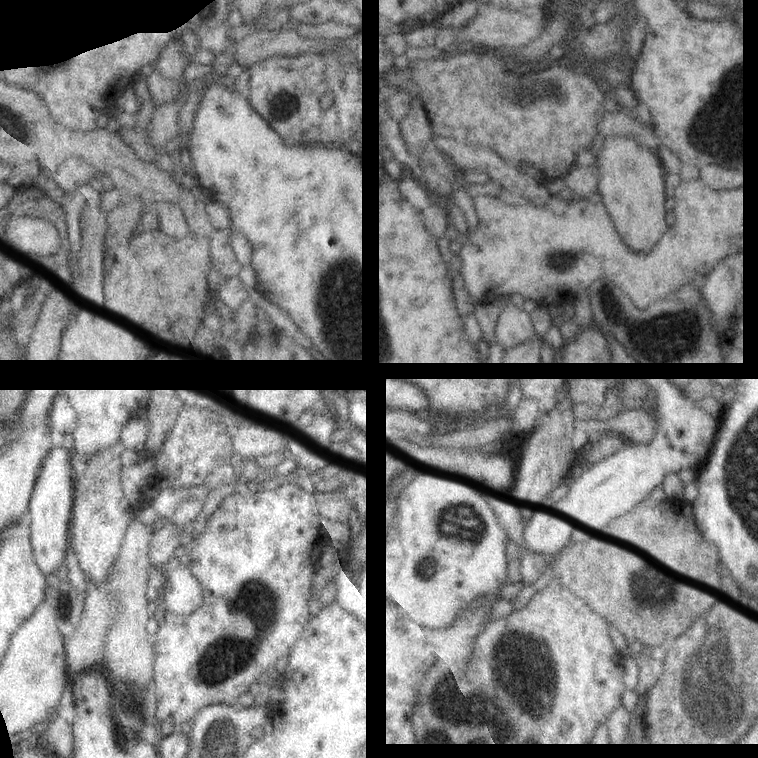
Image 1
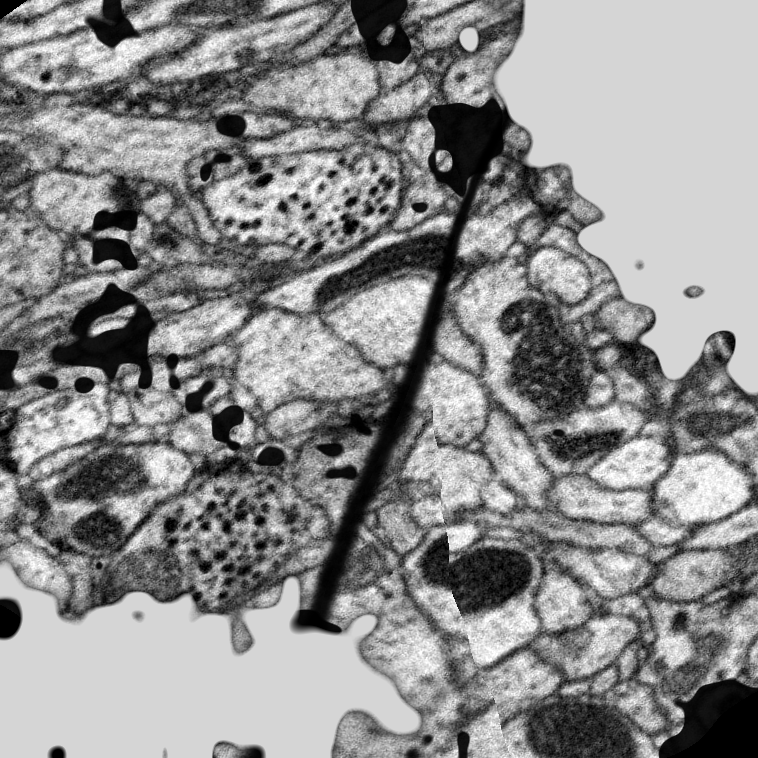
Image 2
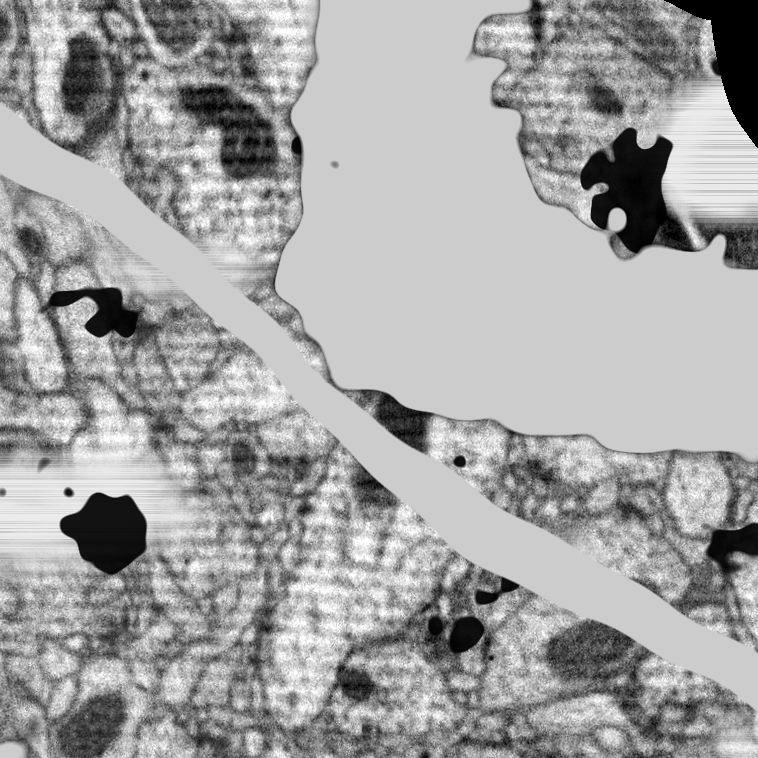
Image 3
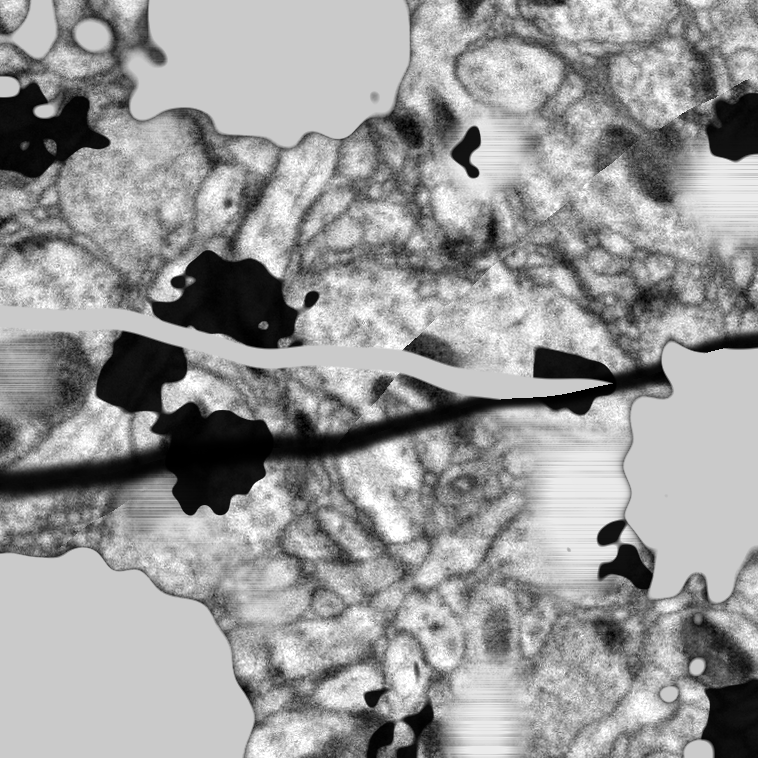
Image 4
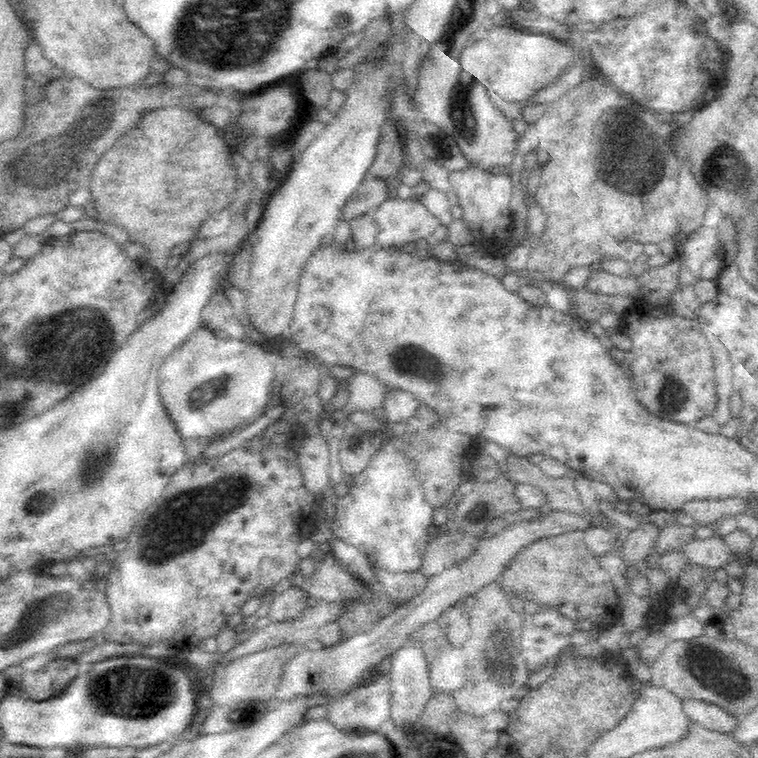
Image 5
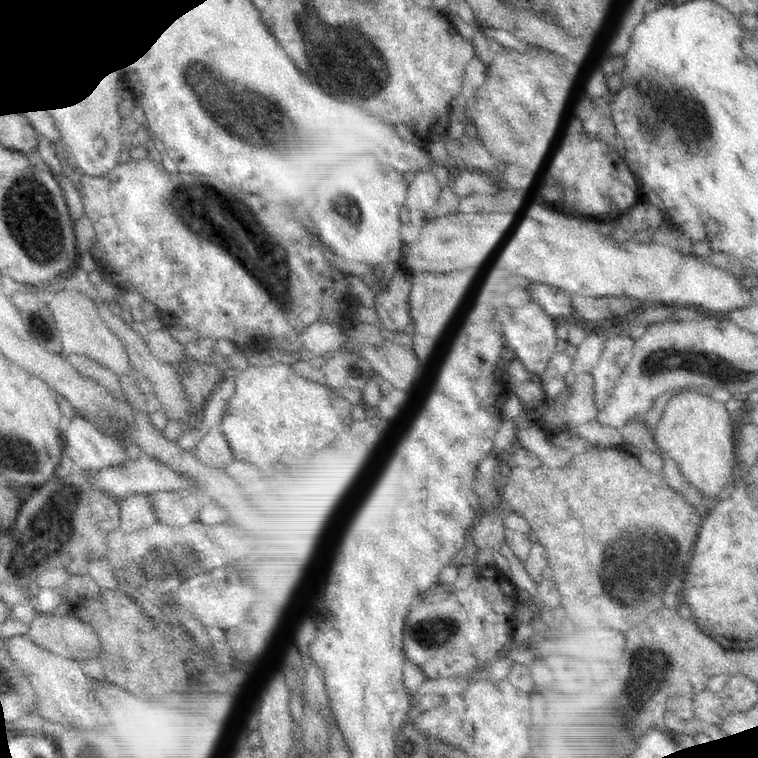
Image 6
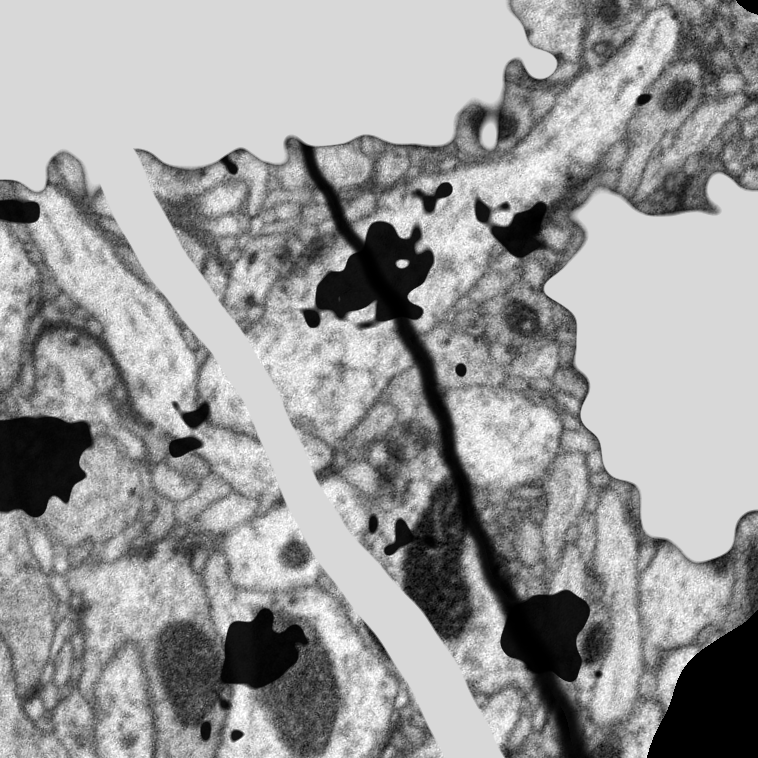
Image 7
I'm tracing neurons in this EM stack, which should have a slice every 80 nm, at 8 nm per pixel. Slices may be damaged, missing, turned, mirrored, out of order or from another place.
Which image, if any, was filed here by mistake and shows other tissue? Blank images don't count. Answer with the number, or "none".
2

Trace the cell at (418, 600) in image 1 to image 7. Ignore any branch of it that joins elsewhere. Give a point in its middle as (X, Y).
(288, 548)

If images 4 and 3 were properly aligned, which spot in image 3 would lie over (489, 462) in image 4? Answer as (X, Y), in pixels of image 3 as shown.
(271, 492)

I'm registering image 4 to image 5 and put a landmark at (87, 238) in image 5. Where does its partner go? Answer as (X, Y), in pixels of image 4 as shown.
(63, 239)

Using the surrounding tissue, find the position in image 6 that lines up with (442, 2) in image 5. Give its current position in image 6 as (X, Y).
(740, 352)

